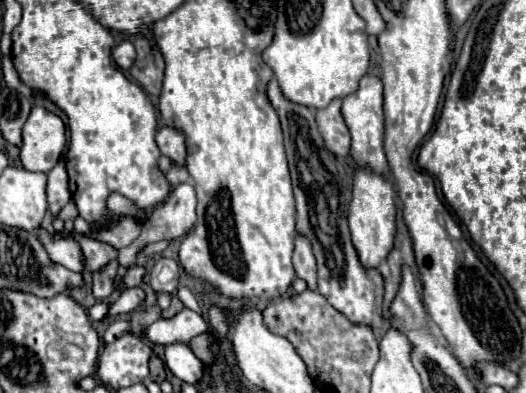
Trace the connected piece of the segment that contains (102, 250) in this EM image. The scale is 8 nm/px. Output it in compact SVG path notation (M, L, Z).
M73 233L73 238L79 243L84 255L84 269L90 273L96 272L117 258L117 251L109 244L89 236Z

